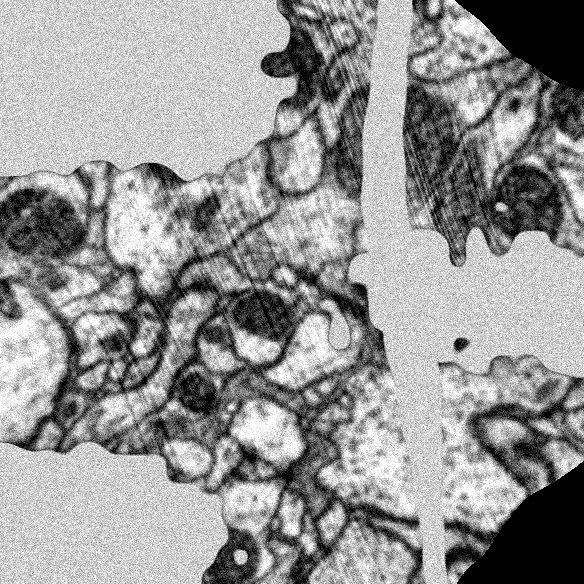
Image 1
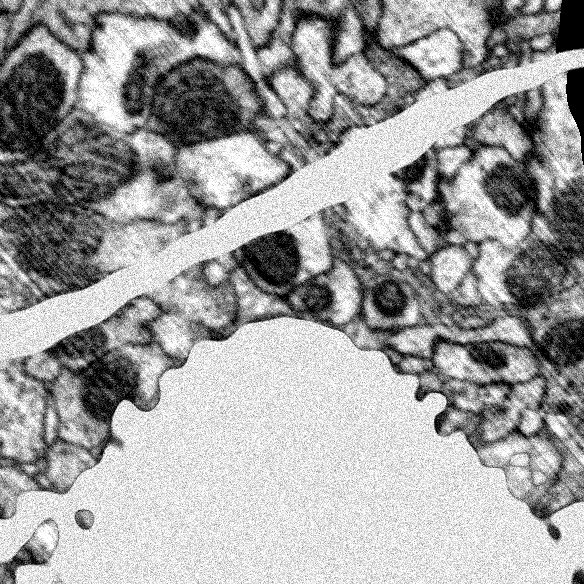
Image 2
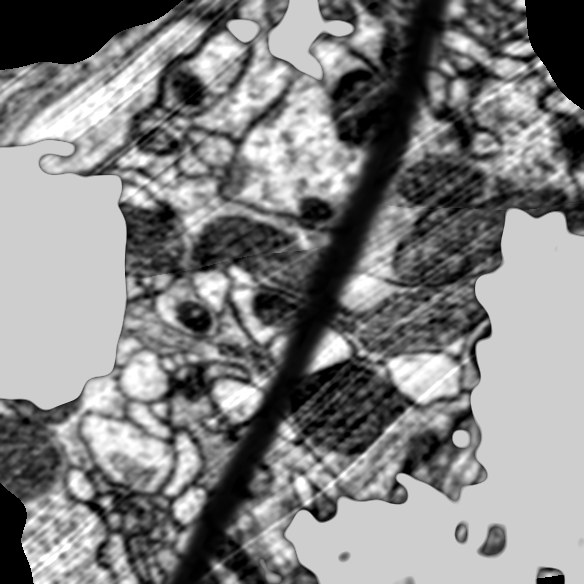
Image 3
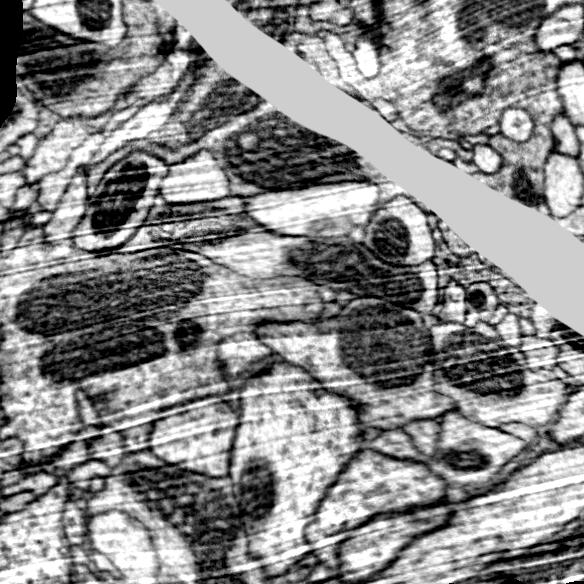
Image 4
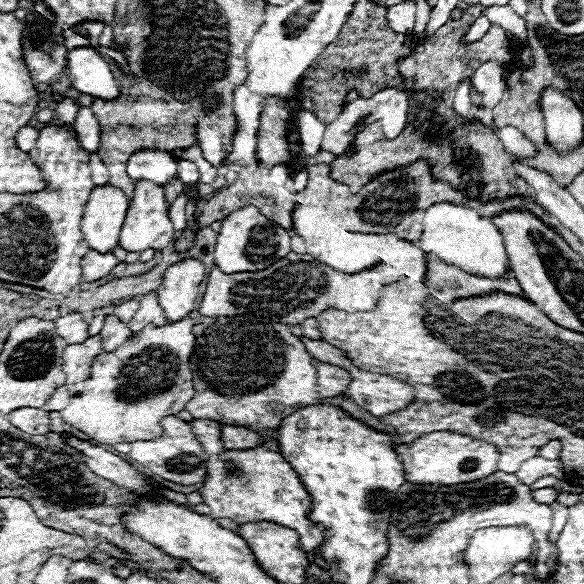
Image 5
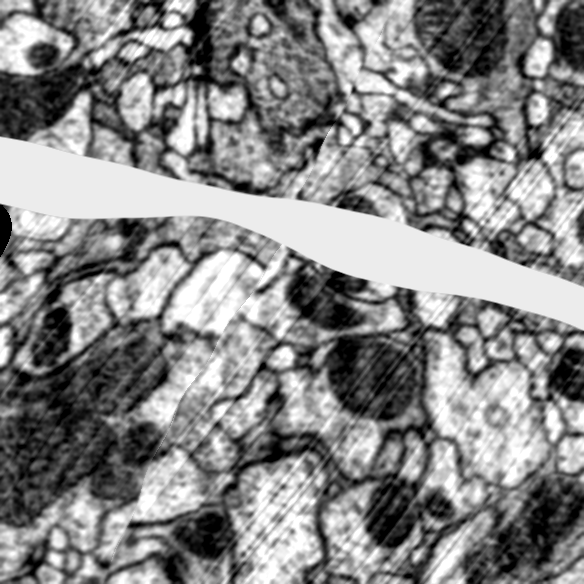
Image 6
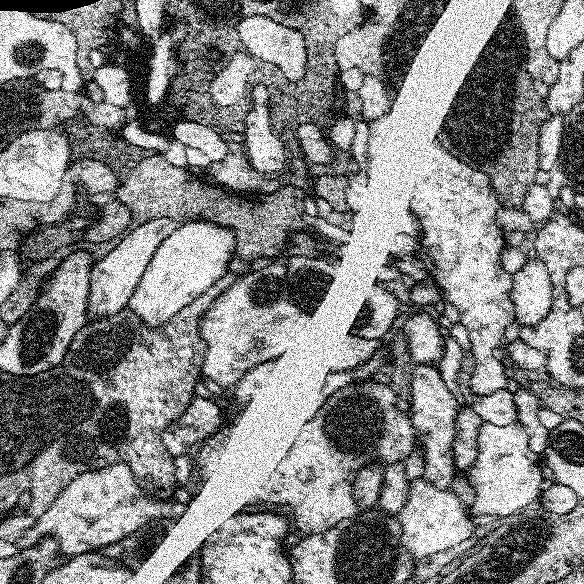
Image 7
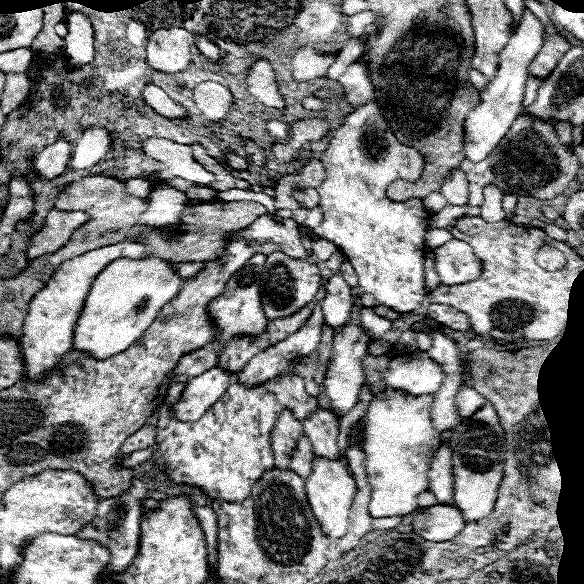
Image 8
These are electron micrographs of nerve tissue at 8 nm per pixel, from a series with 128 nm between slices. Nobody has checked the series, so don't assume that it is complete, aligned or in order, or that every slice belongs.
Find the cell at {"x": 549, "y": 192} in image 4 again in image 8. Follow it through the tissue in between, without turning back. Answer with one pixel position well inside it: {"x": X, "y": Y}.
{"x": 456, "y": 261}

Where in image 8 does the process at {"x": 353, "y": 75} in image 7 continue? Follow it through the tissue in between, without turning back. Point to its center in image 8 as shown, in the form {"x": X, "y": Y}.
{"x": 352, "y": 53}

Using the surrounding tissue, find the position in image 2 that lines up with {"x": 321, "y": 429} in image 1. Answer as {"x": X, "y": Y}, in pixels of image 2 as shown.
{"x": 325, "y": 118}

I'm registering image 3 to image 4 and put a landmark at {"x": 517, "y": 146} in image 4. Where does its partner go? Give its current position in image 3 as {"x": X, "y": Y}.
{"x": 204, "y": 410}

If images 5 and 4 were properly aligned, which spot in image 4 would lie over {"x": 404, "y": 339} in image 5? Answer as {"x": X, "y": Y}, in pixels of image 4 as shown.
{"x": 225, "y": 299}

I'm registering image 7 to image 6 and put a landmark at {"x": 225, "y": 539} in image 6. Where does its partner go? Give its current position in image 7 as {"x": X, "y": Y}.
{"x": 188, "y": 571}

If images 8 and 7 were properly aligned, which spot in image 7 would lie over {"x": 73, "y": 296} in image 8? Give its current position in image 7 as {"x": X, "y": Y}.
{"x": 128, "y": 270}

